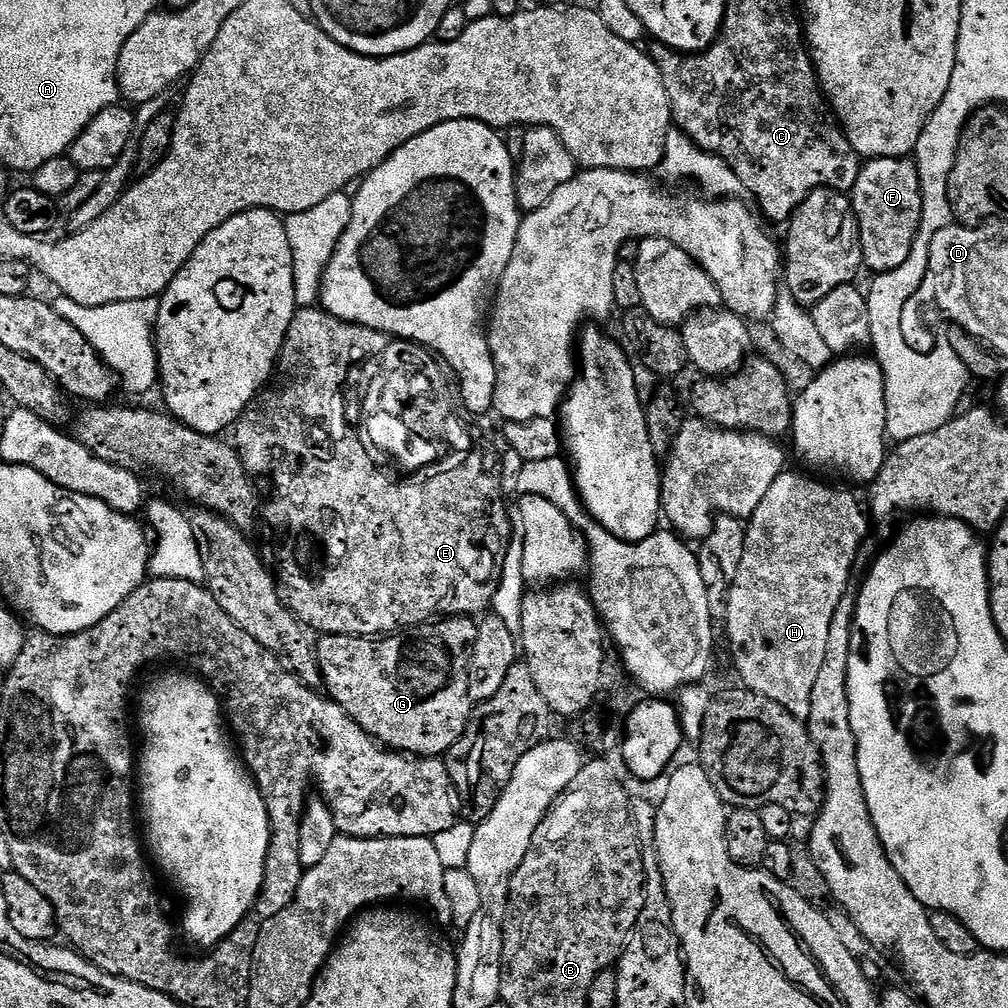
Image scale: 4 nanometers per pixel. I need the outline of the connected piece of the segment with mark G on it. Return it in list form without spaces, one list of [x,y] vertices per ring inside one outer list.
[[[448,616],[447,618],[437,619],[435,622],[419,625],[405,631],[403,635],[385,634],[379,638],[369,638],[367,636],[329,636],[324,634],[316,642],[316,660],[320,663],[323,687],[328,687],[327,695],[335,700],[338,706],[342,706],[342,710],[350,718],[354,718],[354,722],[358,722],[358,726],[362,726],[362,730],[366,730],[366,734],[373,736],[389,750],[407,752],[409,756],[435,756],[440,758],[452,749],[454,742],[458,742],[458,738],[462,738],[468,720],[472,716],[474,702],[470,699],[468,658],[477,638],[478,623],[473,617]]]

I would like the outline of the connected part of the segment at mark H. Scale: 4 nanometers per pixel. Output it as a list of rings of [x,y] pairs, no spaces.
[[[785,470],[778,478],[774,478],[774,486],[766,498],[762,498],[758,510],[747,521],[744,533],[744,549],[742,550],[742,566],[738,566],[738,574],[734,574],[732,588],[726,594],[728,600],[728,640],[732,643],[732,660],[736,663],[736,672],[740,675],[739,683],[752,692],[762,694],[778,702],[799,720],[807,721],[810,714],[810,694],[814,694],[814,681],[818,679],[818,673],[822,671],[822,661],[826,658],[826,641],[830,639],[830,622],[834,618],[834,610],[838,610],[838,602],[846,595],[844,588],[848,579],[852,576],[852,563],[860,552],[860,543],[868,532],[869,517],[860,509],[856,496],[852,492],[843,492],[840,488],[831,488],[823,479],[811,480],[800,472]]]

